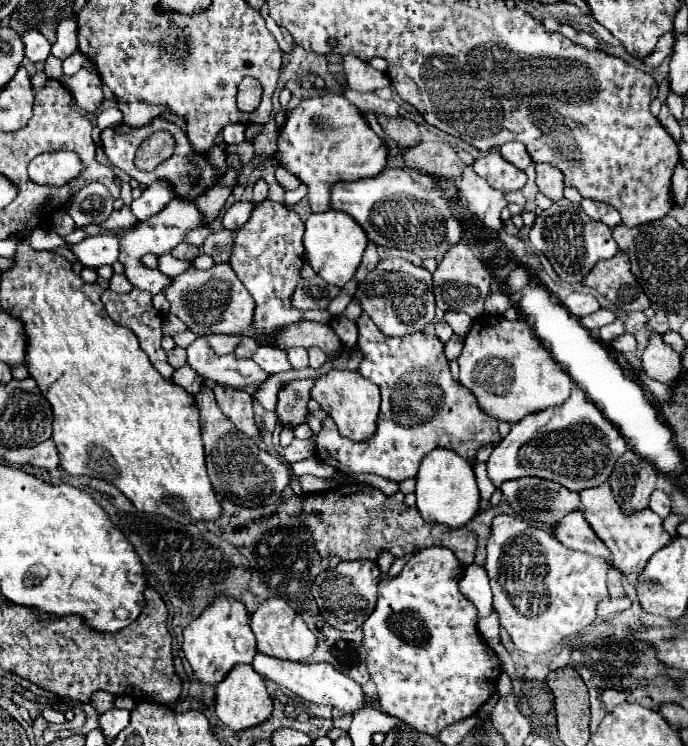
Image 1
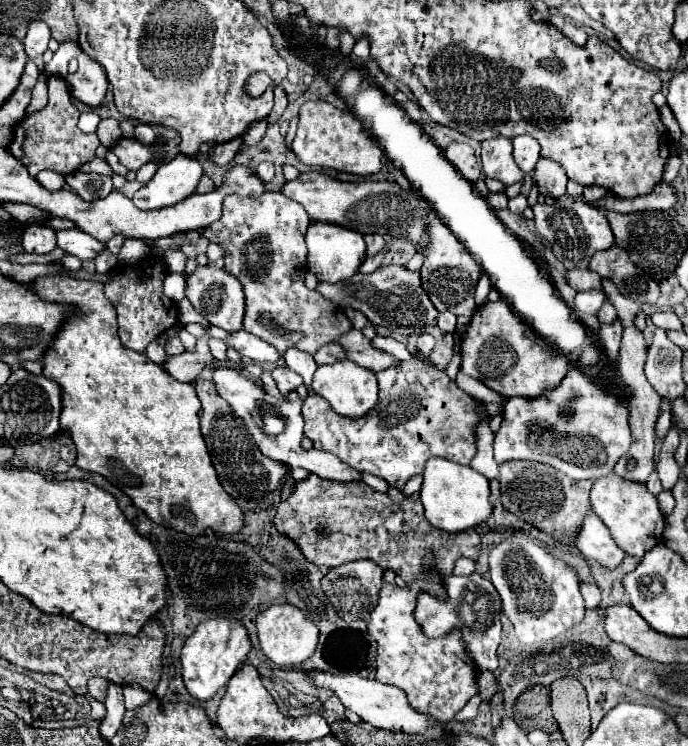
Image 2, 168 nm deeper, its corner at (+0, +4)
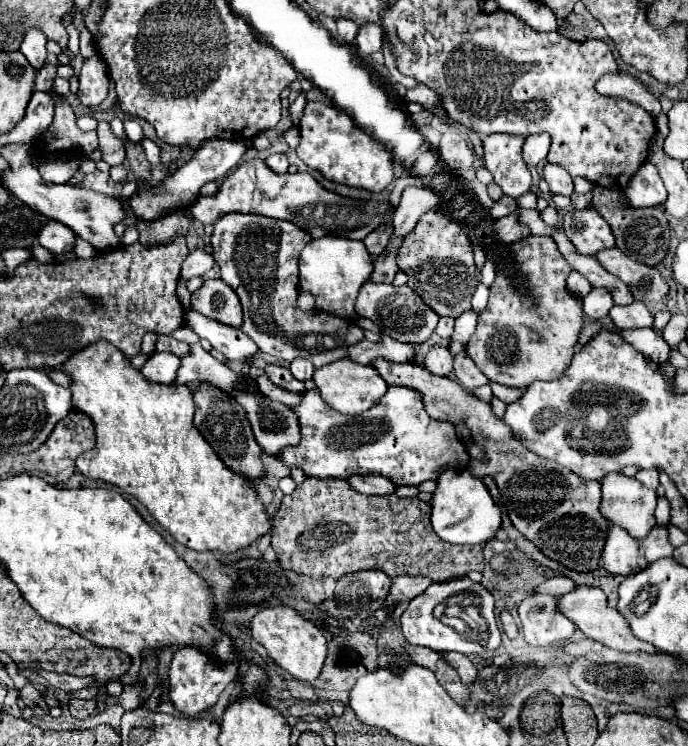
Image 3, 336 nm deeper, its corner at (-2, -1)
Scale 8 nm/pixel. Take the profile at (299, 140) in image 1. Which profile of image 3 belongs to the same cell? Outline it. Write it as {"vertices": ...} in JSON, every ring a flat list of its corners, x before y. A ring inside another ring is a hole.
{"vertices":[[307,103,299,131,301,143,297,147,297,157,311,169,321,171,327,179,369,191,383,191,393,181,391,153,375,143,365,131,355,127,353,119,333,105]]}

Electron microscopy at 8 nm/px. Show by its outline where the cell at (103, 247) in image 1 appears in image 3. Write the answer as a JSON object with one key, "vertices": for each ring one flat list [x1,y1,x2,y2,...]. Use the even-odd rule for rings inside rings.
{"vertices":[[47,221,41,227,39,233,39,243,49,249,55,255,63,255,63,253,71,253,75,247,75,233,63,225,63,223,51,223]]}

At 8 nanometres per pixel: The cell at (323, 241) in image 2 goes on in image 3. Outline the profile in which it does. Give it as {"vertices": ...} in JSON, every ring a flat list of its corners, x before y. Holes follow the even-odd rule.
{"vertices":[[321,237,307,243,299,257,299,289,315,295,317,309,351,321,357,319,357,313,353,309,355,295,373,271,373,261,363,241,345,237]]}

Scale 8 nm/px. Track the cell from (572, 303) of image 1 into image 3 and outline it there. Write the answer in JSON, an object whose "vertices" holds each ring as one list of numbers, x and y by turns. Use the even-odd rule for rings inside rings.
{"vertices":[[591,289,591,293,583,297,583,313,591,319,607,317,611,307,613,307,613,299,607,289]]}

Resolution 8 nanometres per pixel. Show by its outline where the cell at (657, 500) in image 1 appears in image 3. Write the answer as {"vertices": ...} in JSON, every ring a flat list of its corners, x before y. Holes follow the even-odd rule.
{"vertices":[[643,469,643,471,639,471,635,475,635,479,641,481,645,487,649,487,653,491,659,487,659,477,657,477,657,471,655,469]]}

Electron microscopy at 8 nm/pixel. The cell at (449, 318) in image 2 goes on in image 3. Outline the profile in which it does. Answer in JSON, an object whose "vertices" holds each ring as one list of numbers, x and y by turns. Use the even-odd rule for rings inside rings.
{"vertices":[[447,317,447,319,439,319,439,327,435,329,435,333,439,335,439,337,443,337,443,339,449,339,451,335,453,335,453,325,455,325,455,321,451,319,451,317]]}

